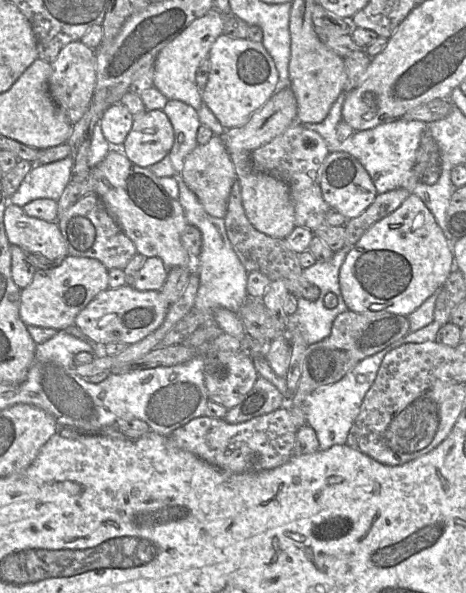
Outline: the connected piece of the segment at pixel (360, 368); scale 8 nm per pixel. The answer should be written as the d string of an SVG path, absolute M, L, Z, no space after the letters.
M434 321L420 330L410 332L404 338L392 343L382 351L360 361L338 382L321 386L307 397L306 420L307 424L310 425L317 434L320 450L327 450L334 445L346 444L351 426L360 412L367 391L376 379L385 355L407 343L435 341L440 328L441 325Z

